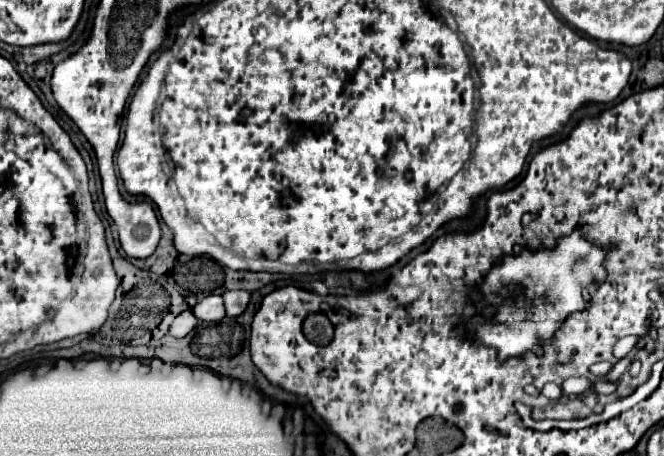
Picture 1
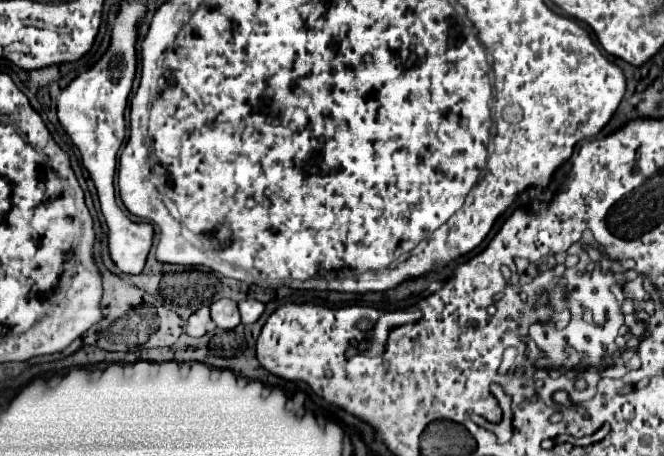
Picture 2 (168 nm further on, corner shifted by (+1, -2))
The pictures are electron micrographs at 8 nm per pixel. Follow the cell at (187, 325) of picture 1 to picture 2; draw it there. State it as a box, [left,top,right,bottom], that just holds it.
[184,307,210,337]

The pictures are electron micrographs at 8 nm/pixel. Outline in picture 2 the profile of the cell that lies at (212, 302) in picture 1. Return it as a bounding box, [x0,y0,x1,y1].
[210,299,240,329]

